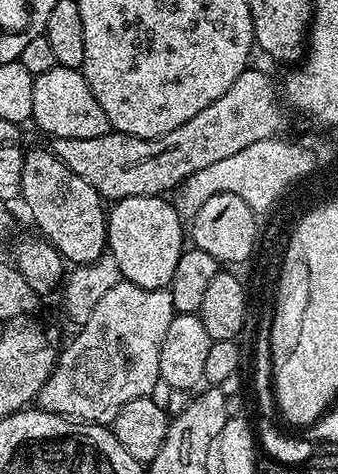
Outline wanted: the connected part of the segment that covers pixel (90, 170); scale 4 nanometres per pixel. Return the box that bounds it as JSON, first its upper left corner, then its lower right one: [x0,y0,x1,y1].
[52,69,282,200]

